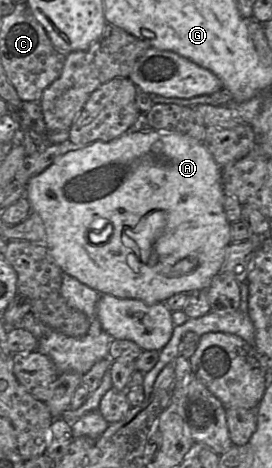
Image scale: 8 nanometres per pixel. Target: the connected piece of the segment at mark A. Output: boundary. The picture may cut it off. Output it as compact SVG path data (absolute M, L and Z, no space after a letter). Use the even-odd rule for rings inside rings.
M169 131L126 132L109 142L95 141L81 148L71 149L60 156L42 173L32 177L26 184L25 196L32 206L32 211L40 215L45 227L45 245L64 273L76 278L81 283L96 290L100 294L109 294L119 298L136 298L147 305L165 302L169 297L180 292L207 289L213 277L221 270L225 250L231 243L230 222L224 211L225 193L222 185L222 168L203 142L182 134ZM99 222L107 222L113 227L110 238L95 244L89 240L89 233L97 233Z

